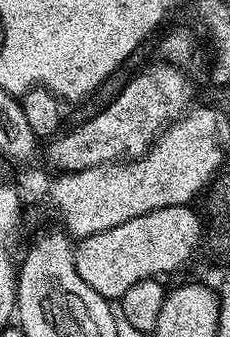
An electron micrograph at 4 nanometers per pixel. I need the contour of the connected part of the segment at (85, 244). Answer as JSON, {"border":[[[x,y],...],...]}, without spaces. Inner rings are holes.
{"border":[[[179,204],[166,206],[162,210],[154,210],[150,214],[142,214],[138,218],[130,218],[130,222],[122,222],[122,226],[110,226],[110,230],[102,230],[98,234],[81,236],[75,241],[76,269],[78,278],[86,282],[86,286],[98,290],[102,298],[109,302],[119,302],[134,286],[134,282],[164,278],[167,272],[180,268],[192,256],[192,251],[199,249],[202,244],[202,220],[195,207]]]}

